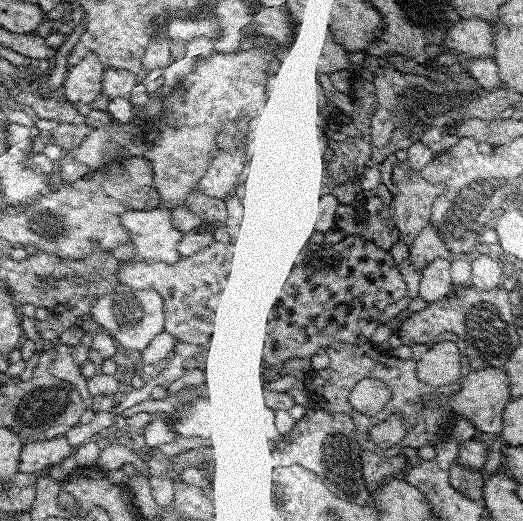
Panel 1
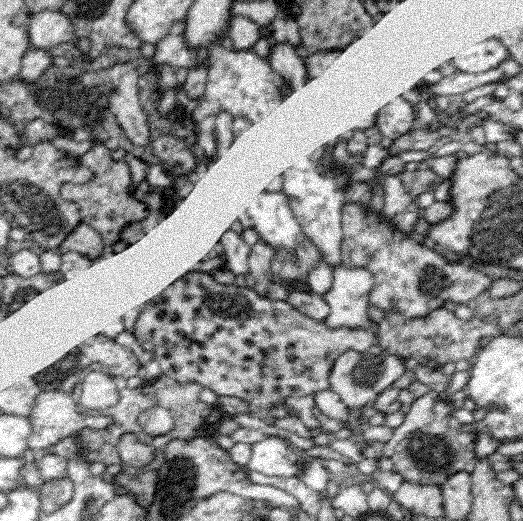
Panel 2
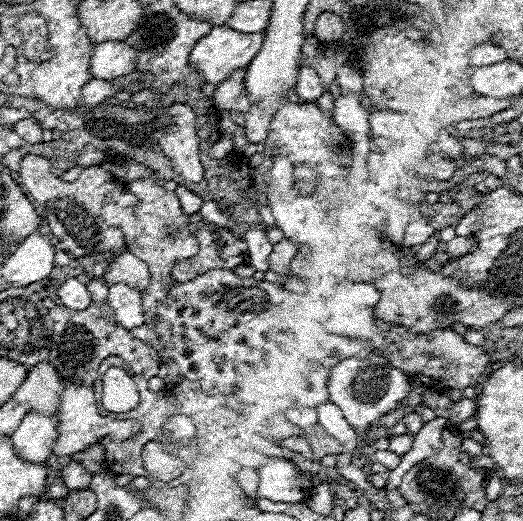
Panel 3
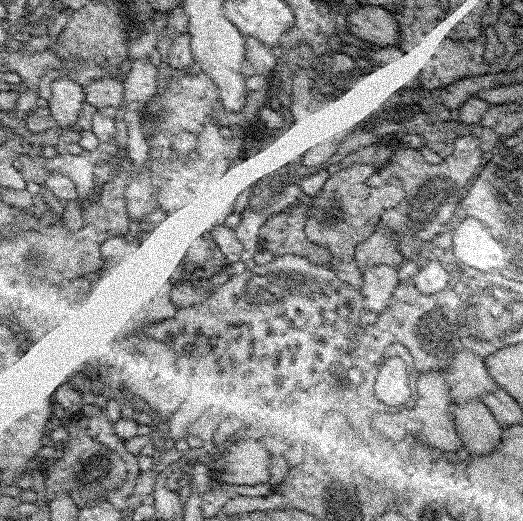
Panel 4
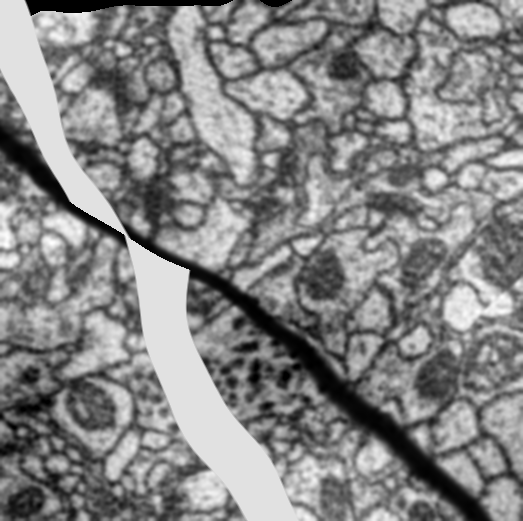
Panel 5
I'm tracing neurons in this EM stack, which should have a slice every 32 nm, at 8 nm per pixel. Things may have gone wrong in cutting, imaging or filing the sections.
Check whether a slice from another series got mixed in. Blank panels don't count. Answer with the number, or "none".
none

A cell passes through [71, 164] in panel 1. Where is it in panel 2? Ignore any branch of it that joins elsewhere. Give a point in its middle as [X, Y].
[405, 222]

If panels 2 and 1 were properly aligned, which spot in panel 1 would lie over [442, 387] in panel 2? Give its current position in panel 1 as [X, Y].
[48, 335]

